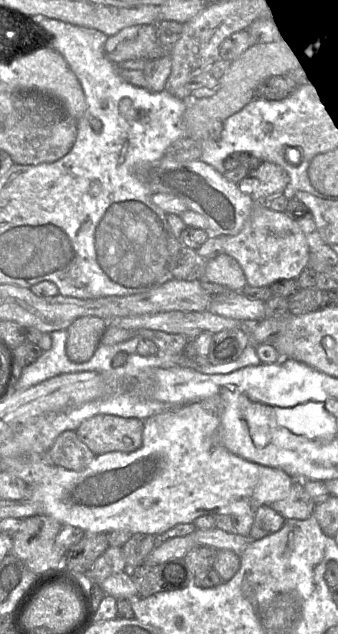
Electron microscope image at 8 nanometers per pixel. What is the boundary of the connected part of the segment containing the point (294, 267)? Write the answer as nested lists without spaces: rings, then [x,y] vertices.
[[[257,203],[243,229],[234,236],[220,236],[223,253],[234,258],[243,270],[248,286],[271,286],[280,280],[297,279],[310,264],[310,250],[298,220]]]

